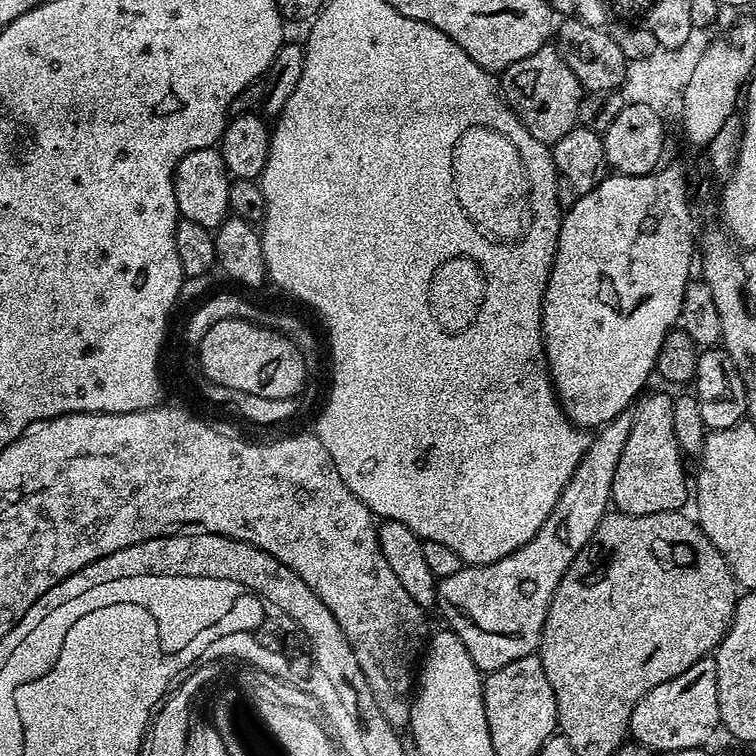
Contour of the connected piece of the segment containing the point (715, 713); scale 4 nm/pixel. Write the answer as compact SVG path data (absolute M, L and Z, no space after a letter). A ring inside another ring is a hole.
M705 658L694 662L690 670L682 670L678 678L670 678L670 682L662 682L662 686L654 686L654 690L647 692L634 706L628 731L635 743L653 753L667 754L670 750L707 745L719 724L718 670L715 659Z

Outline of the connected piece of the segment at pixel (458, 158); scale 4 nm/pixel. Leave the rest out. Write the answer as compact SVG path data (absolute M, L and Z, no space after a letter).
M488 127L468 128L452 151L451 174L455 196L478 228L498 240L517 239L528 216L528 179L519 149Z

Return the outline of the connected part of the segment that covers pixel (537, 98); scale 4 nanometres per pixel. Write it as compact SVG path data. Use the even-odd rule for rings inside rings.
M545 46L534 50L530 58L522 58L504 69L502 95L526 130L530 130L538 142L551 146L562 138L562 134L570 134L570 130L577 127L578 106L586 93L578 78L574 78L574 70L570 70L560 56L559 47Z

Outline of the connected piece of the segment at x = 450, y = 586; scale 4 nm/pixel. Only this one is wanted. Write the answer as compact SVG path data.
M623 412L589 439L586 454L582 454L582 462L578 462L558 502L554 502L554 510L550 510L546 522L542 522L536 536L530 538L526 546L514 550L514 554L506 554L506 558L493 564L469 564L458 570L458 574L450 574L450 578L438 581L436 608L444 615L444 624L465 643L470 658L481 673L498 670L518 658L533 655L539 649L540 635L544 629L548 607L554 598L554 590L558 590L558 582L562 582L566 570L570 570L574 558L578 558L586 542L590 542L598 522L602 522L602 518L609 511L614 470L618 470L618 458L622 458L626 438L630 438L631 425L632 412Z

